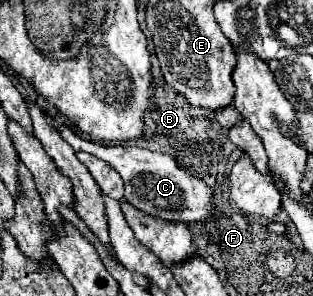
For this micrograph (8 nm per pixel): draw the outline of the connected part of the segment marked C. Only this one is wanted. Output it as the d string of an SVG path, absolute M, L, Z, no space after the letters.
M54 118L52 124L56 126L60 136L74 150L84 150L88 154L94 154L96 158L106 160L114 170L120 172L120 178L124 180L124 198L132 206L136 206L138 210L142 210L146 214L152 212L152 216L158 216L162 220L183 222L185 224L204 221L214 214L214 190L210 186L206 186L200 178L194 178L188 172L180 170L170 156L160 154L160 152L150 152L150 150L130 146L130 144L104 146L104 144L84 140L78 134L74 134L64 124L62 118Z

